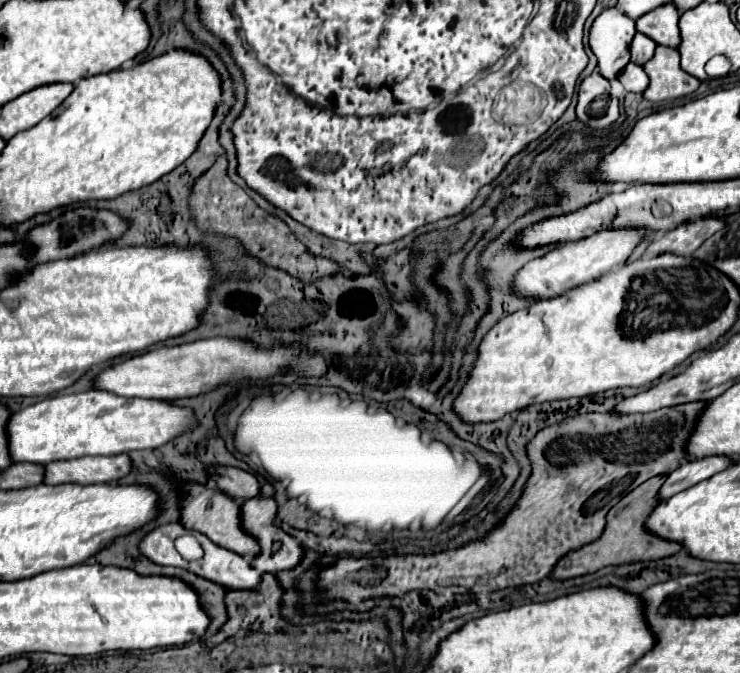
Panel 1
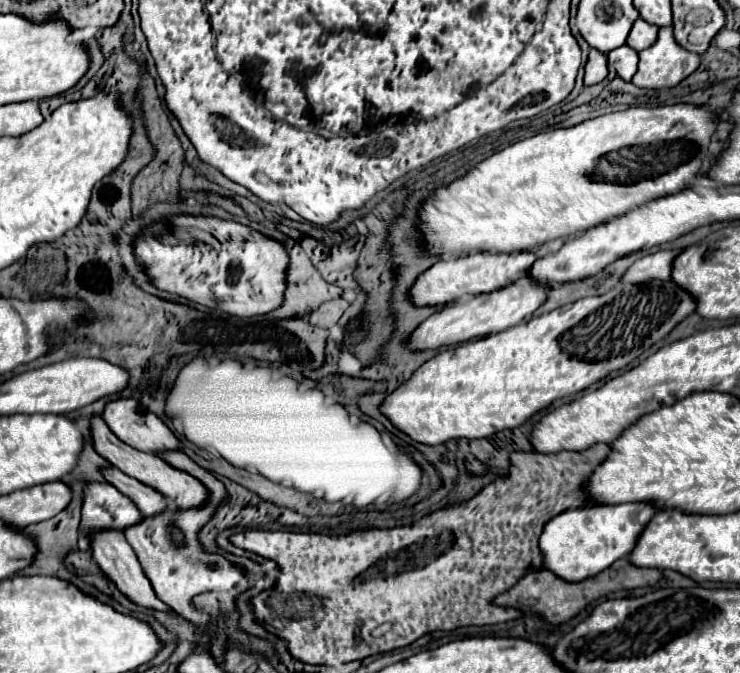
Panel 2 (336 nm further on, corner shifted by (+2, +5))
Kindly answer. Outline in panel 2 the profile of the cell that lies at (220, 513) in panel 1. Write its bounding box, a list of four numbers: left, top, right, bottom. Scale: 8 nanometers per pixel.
[92,416,208,510]

